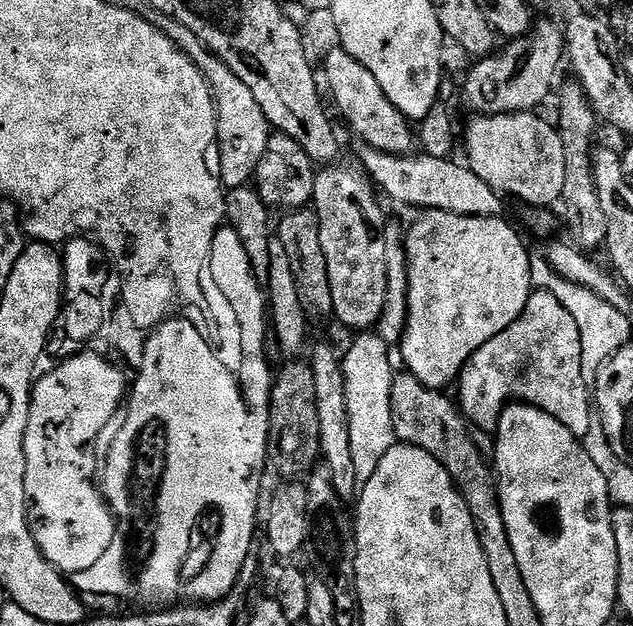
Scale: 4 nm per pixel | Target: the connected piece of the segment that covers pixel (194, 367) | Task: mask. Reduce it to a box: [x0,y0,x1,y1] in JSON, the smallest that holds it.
[99,323,269,609]

